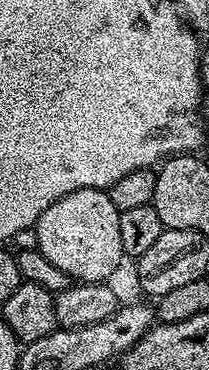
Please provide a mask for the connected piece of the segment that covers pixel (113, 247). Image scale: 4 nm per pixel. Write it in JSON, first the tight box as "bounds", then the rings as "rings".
{"bounds":[32,188,124,284],"rings":[[[101,188],[76,190],[60,198],[58,202],[52,202],[52,206],[48,206],[44,214],[40,214],[32,236],[38,239],[36,241],[38,252],[44,254],[44,258],[48,258],[48,262],[52,262],[56,270],[64,270],[64,274],[68,274],[74,282],[100,284],[109,281],[111,279],[109,276],[121,266],[122,260],[124,261],[120,242],[120,212],[116,210],[116,206],[112,206],[109,191]]]}

